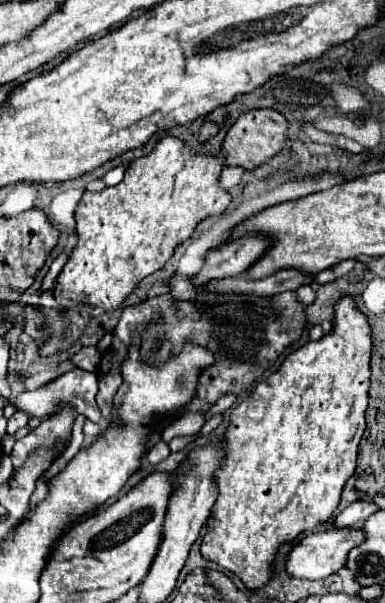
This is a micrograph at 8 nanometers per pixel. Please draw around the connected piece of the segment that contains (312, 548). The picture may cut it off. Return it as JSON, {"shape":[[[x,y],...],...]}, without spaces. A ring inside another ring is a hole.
{"shape":[[[351,527],[327,529],[327,531],[321,531],[321,533],[311,533],[311,535],[303,537],[297,545],[291,547],[291,551],[287,553],[285,571],[287,571],[287,575],[297,577],[297,579],[311,579],[311,581],[325,579],[325,577],[329,577],[331,573],[335,573],[337,569],[341,569],[345,565],[347,553],[353,547],[357,547],[363,539],[365,539],[363,533],[359,529],[351,529]]]}

